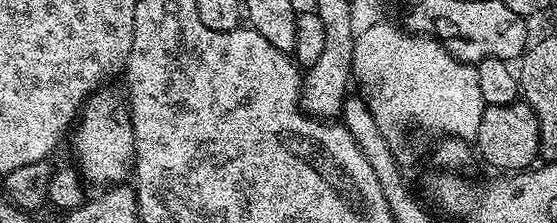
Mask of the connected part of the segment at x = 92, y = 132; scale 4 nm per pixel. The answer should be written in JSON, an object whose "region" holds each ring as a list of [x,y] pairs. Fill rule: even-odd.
{"region":[[[101,88],[91,95],[81,107],[74,136],[74,152],[77,162],[74,162],[85,183],[96,185],[96,188],[107,188],[117,184],[124,184],[129,181],[135,165],[135,138],[132,134],[132,121],[125,101],[121,100],[109,88]]]}

